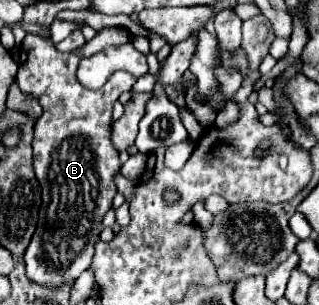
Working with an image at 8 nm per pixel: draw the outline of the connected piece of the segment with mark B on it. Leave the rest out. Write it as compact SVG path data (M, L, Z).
M105 27L101 29L89 43L85 43L79 49L79 55L75 51L71 53L61 53L53 47L51 39L41 39L39 35L25 35L21 49L19 49L19 71L17 71L17 83L23 93L29 93L39 99L43 105L43 115L35 123L35 139L33 139L33 169L35 175L41 183L41 213L39 213L39 223L33 233L33 239L23 255L25 261L25 271L27 277L47 289L57 289L59 285L75 281L89 265L93 259L93 245L99 239L99 233L103 229L101 221L103 215L109 211L113 195L117 193L113 175L119 171L119 153L111 145L111 109L113 101L119 99L121 93L131 91L135 85L135 77L129 75L127 71L115 71L107 83L93 91L93 89L83 89L83 85L77 79L77 67L81 61L81 55L95 55L103 51L105 47L117 47L125 43L133 43L135 35L127 31L125 27Z

